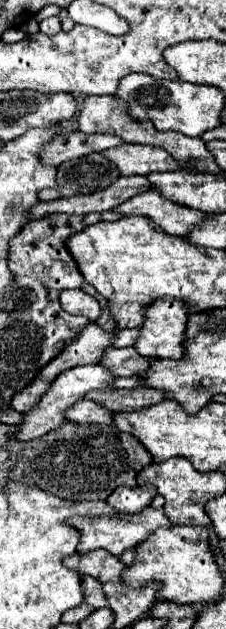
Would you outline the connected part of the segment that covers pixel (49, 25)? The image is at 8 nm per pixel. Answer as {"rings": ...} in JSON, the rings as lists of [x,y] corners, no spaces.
{"rings":[[[52,16],[52,18],[46,18],[46,20],[40,22],[40,32],[48,34],[48,36],[52,36],[52,34],[56,34],[56,32],[60,32],[60,30],[62,30],[62,28],[58,16]]]}

